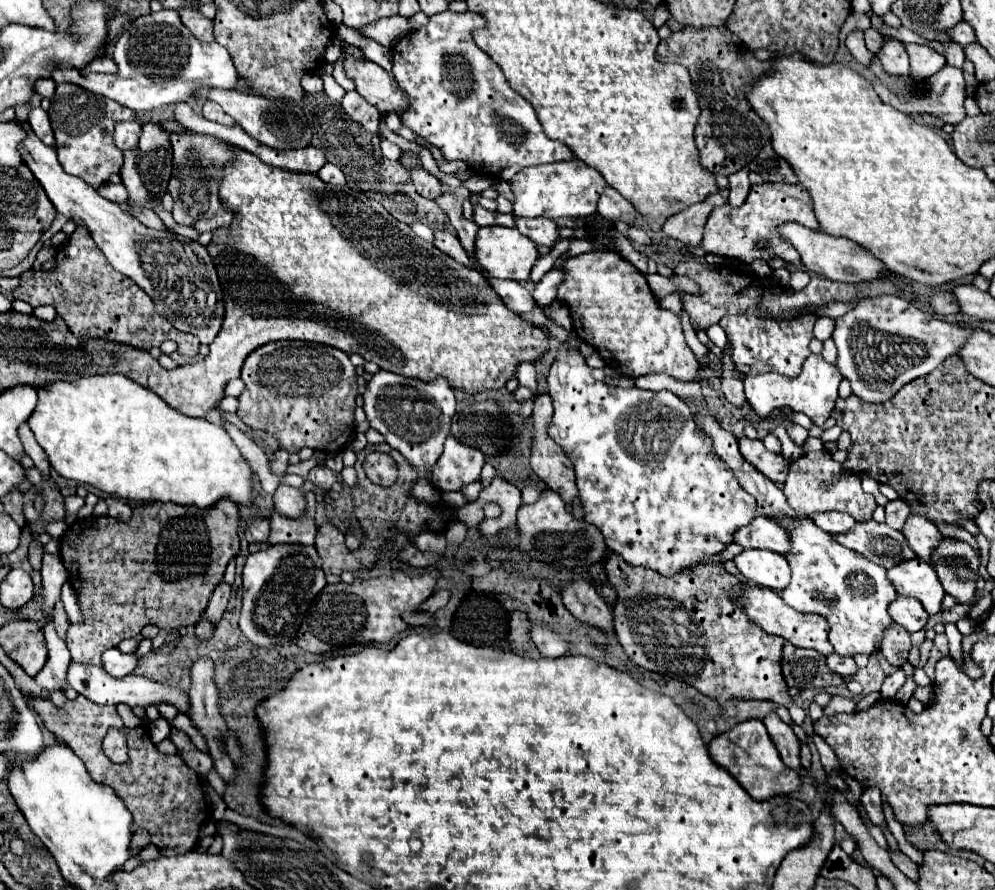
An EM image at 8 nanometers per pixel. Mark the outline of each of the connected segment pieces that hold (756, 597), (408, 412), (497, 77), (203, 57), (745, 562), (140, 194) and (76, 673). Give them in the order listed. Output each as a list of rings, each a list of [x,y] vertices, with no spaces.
[[[744,585],[744,595],[736,603],[742,605],[746,609],[750,621],[756,623],[758,627],[762,627],[766,633],[778,635],[778,637],[790,641],[796,647],[816,649],[822,655],[834,653],[834,649],[828,641],[828,621],[824,621],[824,617],[814,615],[814,613],[796,613],[796,611],[792,611],[788,605],[784,605],[784,601],[778,593],[774,593],[770,589],[762,589],[762,587]]]
[[[378,371],[368,381],[364,393],[364,411],[370,427],[382,433],[392,449],[400,451],[408,461],[412,461],[410,465],[416,465],[420,483],[414,487],[414,495],[426,503],[438,503],[440,495],[426,481],[426,471],[430,471],[438,461],[442,445],[450,435],[450,421],[456,413],[456,397],[448,381],[440,377],[434,383],[424,383],[390,371]]]
[[[444,11],[430,17],[430,23],[426,27],[408,33],[396,43],[392,51],[394,77],[410,99],[408,109],[400,115],[402,125],[412,129],[418,137],[426,139],[430,145],[438,147],[446,161],[466,161],[470,163],[470,169],[484,175],[496,175],[504,181],[510,181],[520,169],[532,165],[572,159],[574,155],[564,143],[546,137],[534,113],[534,107],[508,85],[500,67],[476,47],[476,43],[472,41],[472,31],[482,25],[486,25],[486,21],[478,13]]]
[[[162,9],[158,13],[150,13],[144,17],[138,17],[132,21],[120,39],[116,41],[114,47],[114,61],[118,65],[118,75],[104,75],[104,73],[80,73],[76,69],[54,69],[52,79],[56,83],[74,83],[80,85],[92,93],[100,93],[112,101],[118,101],[120,105],[132,109],[132,111],[152,111],[158,107],[168,107],[176,105],[180,101],[190,101],[192,93],[200,87],[220,87],[220,89],[234,89],[238,83],[238,73],[236,67],[228,55],[228,51],[218,45],[216,41],[212,43],[202,43],[192,33],[180,23],[180,17],[176,11]]]
[[[746,549],[738,557],[734,557],[740,573],[756,583],[782,591],[790,581],[790,565],[784,555],[764,551],[764,549]]]
[[[144,123],[142,135],[138,139],[138,147],[124,151],[124,165],[122,165],[122,183],[126,185],[130,199],[128,203],[134,207],[152,207],[150,203],[162,203],[166,195],[166,187],[172,175],[172,145],[168,141],[168,133],[158,123]]]
[[[70,661],[66,679],[68,679],[68,685],[74,691],[78,691],[80,695],[84,695],[86,699],[90,699],[90,701],[94,701],[98,705],[118,705],[118,703],[126,703],[130,707],[136,707],[136,705],[148,707],[148,705],[156,705],[156,703],[170,703],[170,705],[174,705],[182,713],[188,713],[188,709],[190,709],[190,701],[188,701],[188,695],[184,691],[174,689],[174,687],[160,685],[156,681],[138,677],[134,673],[132,675],[124,675],[124,677],[112,677],[102,667],[80,665],[80,663]]]

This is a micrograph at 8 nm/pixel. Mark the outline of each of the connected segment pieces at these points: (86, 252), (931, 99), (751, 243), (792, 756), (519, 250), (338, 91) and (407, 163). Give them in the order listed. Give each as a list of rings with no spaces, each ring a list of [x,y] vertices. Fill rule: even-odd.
[[[76,227],[70,241],[56,253],[56,271],[26,271],[20,275],[20,285],[12,291],[14,299],[22,299],[32,307],[52,305],[66,321],[68,329],[84,337],[104,337],[106,341],[124,343],[136,349],[160,347],[164,341],[174,341],[182,357],[196,357],[200,341],[190,333],[180,333],[164,317],[154,311],[152,299],[128,277],[112,269],[100,253],[92,235],[84,227]]]
[[[942,67],[938,73],[934,73],[930,79],[926,79],[926,83],[916,89],[916,91],[910,91],[906,95],[896,95],[892,93],[888,87],[884,87],[882,83],[874,83],[874,91],[878,93],[878,97],[888,103],[888,105],[894,105],[898,111],[906,113],[906,115],[934,115],[934,117],[940,117],[944,123],[952,123],[952,125],[958,125],[964,117],[966,117],[966,111],[964,111],[964,99],[966,99],[966,93],[964,93],[964,77],[962,77],[962,71],[956,69],[956,67]]]
[[[762,183],[762,185],[752,185],[748,199],[744,201],[742,207],[730,207],[728,203],[722,207],[716,207],[712,215],[706,221],[704,227],[704,239],[698,247],[688,247],[688,251],[694,257],[704,257],[708,253],[720,255],[720,257],[732,257],[742,263],[752,263],[756,259],[772,259],[780,257],[788,265],[800,267],[800,255],[792,245],[788,245],[782,237],[778,237],[778,227],[782,223],[800,223],[808,229],[820,231],[820,225],[816,221],[816,215],[812,211],[812,199],[808,193],[804,193],[804,187],[800,183],[788,185],[788,183]],[[766,239],[770,245],[768,249],[756,249],[756,241]]]
[[[770,713],[766,719],[764,719],[764,725],[784,761],[786,767],[794,769],[794,771],[802,771],[802,765],[800,765],[800,741],[798,737],[794,735],[792,727],[786,725],[776,713]]]
[[[480,227],[476,235],[476,261],[482,271],[496,279],[514,279],[514,281],[528,281],[530,269],[540,257],[532,239],[522,237],[514,227]]]
[[[322,68],[319,69],[319,72],[317,71],[316,74],[323,81],[324,91],[326,95],[328,95],[328,98],[332,99],[332,101],[340,102],[346,93],[344,89],[334,81],[331,75],[326,74]]]
[[[402,151],[400,155],[400,163],[406,167],[406,169],[414,169],[414,167],[422,167],[422,161],[420,161],[420,155],[418,153],[412,153],[412,151]]]

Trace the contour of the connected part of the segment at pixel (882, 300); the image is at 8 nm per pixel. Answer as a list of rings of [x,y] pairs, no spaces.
[[[898,295],[860,297],[844,317],[836,319],[834,343],[838,347],[836,367],[850,381],[852,395],[868,403],[890,401],[906,383],[932,373],[946,357],[970,337],[972,327],[958,327],[938,319],[928,319],[910,301]]]

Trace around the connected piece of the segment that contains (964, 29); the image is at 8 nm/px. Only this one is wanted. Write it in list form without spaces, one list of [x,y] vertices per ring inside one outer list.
[[[960,21],[952,29],[948,29],[948,37],[950,37],[950,41],[960,43],[960,45],[968,45],[968,43],[976,41],[974,31],[972,31],[972,27],[966,21]]]

